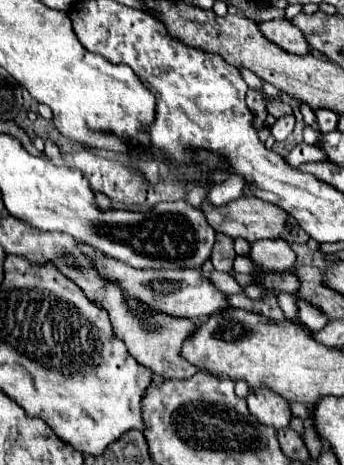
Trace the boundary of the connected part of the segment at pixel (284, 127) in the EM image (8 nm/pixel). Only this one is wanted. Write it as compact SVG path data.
M286 114L286 116L280 116L274 126L270 126L270 132L274 136L274 140L286 140L294 130L294 116L292 114Z

